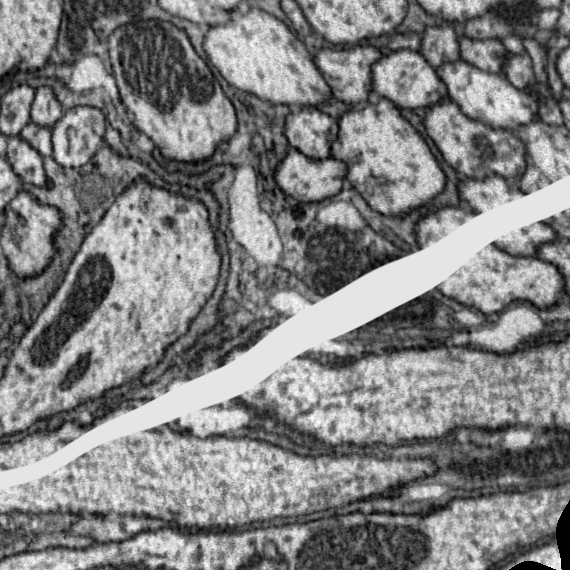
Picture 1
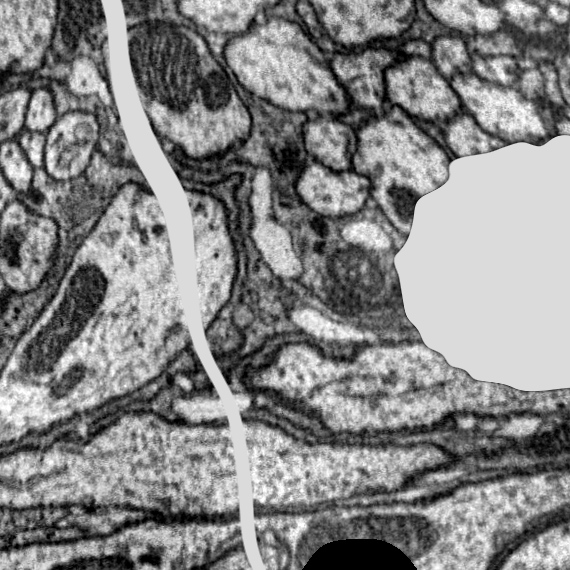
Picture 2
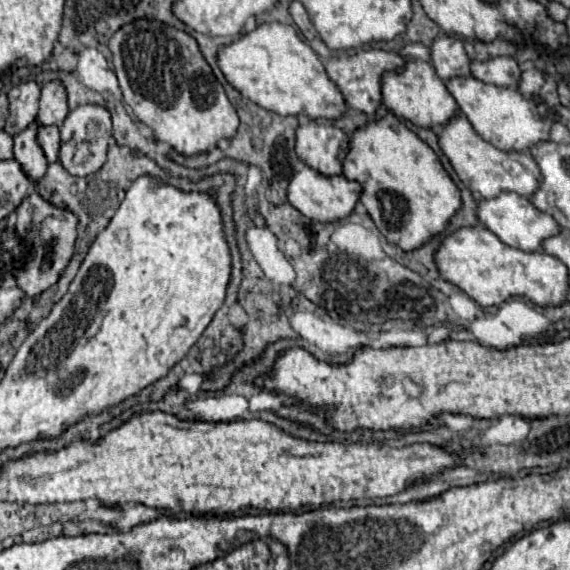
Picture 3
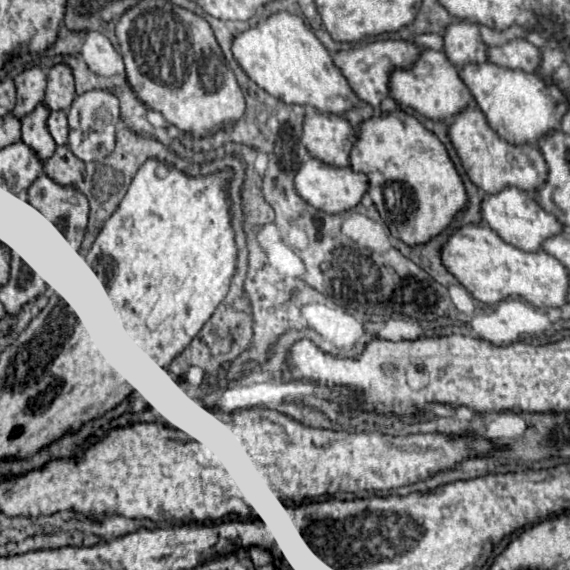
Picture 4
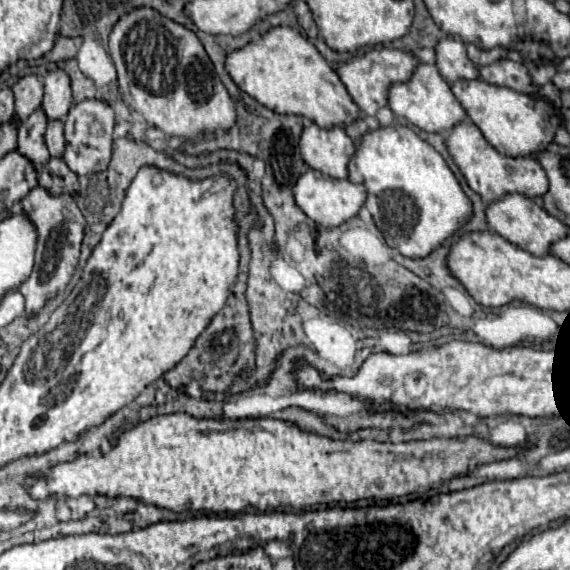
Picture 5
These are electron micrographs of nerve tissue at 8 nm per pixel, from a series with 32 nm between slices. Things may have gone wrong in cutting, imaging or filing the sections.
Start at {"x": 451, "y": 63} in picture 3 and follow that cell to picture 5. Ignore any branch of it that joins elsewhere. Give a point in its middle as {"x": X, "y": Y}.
{"x": 452, "y": 61}

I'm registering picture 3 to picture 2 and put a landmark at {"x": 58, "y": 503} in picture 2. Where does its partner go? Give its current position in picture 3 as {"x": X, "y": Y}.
{"x": 72, "y": 499}

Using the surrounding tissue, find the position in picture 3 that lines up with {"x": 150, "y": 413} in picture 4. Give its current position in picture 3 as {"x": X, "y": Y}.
{"x": 170, "y": 403}

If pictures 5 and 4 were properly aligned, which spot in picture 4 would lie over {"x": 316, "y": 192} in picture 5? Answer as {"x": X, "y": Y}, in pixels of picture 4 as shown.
{"x": 321, "y": 182}

